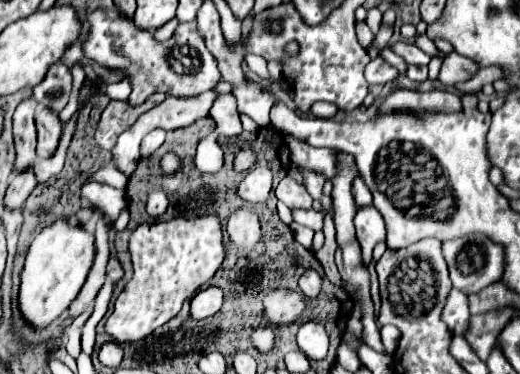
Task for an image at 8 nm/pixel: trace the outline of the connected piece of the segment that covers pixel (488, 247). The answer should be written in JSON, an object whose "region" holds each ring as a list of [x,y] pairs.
{"region":[[[468,233],[456,239],[442,241],[442,255],[448,265],[452,285],[466,295],[476,293],[494,281],[500,281],[504,275],[504,247],[480,233]]]}

